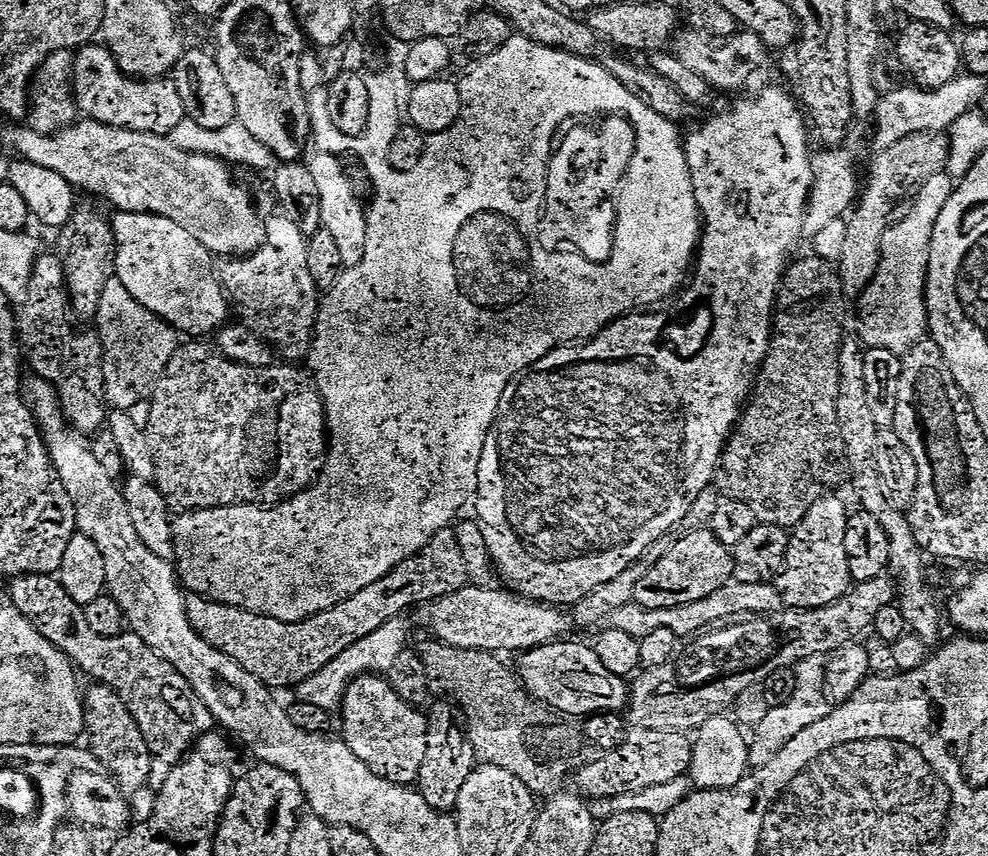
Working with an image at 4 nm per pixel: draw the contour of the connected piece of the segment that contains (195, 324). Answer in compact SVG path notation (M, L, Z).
M116 212L113 217L111 217L110 223L112 232L116 235L116 271L114 276L115 279L122 282L122 286L126 286L126 290L130 290L130 294L137 302L142 302L142 306L146 306L146 310L150 310L155 316L165 320L169 326L176 329L177 333L184 335L185 332L188 335L185 337L188 338L211 337L213 334L219 332L225 324L229 323L228 308L230 312L230 301L217 269L216 272L212 269L213 253L208 252L206 246L202 246L202 242L198 242L198 238L194 238L194 234L190 234L190 230L186 230L186 226L178 226L178 222L170 222L170 218L162 218L149 212Z

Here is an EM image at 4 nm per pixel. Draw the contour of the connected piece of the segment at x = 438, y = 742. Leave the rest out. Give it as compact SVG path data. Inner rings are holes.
M440 698L431 705L431 708L432 712L427 713L426 762L422 762L418 791L436 812L448 814L455 809L458 794L462 794L462 786L466 786L466 778L470 778L470 774L478 767L478 761L474 750L466 742L466 732L462 727L457 705L447 699ZM456 712L458 717L456 717Z

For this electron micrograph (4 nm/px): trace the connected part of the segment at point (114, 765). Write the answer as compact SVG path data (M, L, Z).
M93 683L92 689L86 692L86 732L92 735L92 752L96 755L96 760L101 769L107 770L120 785L120 791L125 794L133 794L152 776L152 764L154 757L152 751L146 746L146 738L142 738L142 730L134 722L130 710L122 702L122 698L105 684Z

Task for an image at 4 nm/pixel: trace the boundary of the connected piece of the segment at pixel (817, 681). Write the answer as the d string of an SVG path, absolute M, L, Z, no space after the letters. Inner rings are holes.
M811 656L805 660L797 660L794 664L796 672L796 689L792 697L785 704L769 707L766 718L758 722L758 726L751 729L748 745L748 762L753 769L764 768L766 762L774 762L782 750L786 750L786 742L790 738L798 738L806 726L814 726L814 722L822 722L822 718L830 715L828 696L824 693L824 670L826 660L824 656Z

